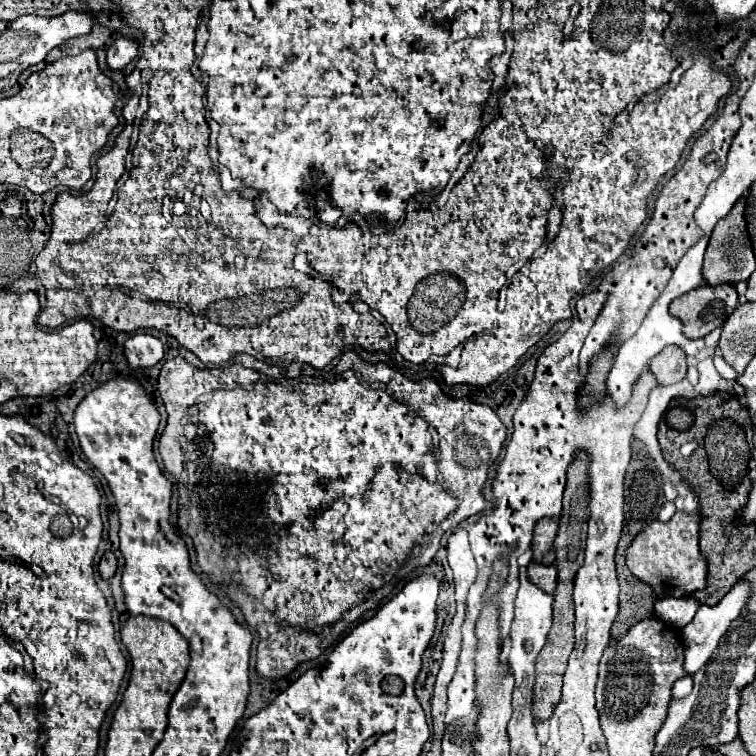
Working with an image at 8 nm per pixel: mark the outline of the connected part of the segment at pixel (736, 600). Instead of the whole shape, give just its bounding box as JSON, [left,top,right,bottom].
[673,580,747,698]

